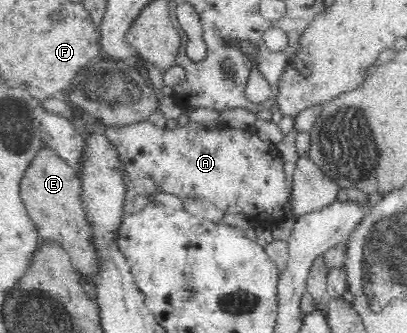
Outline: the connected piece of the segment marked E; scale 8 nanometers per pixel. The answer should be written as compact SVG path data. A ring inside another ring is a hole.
M42 147L24 174L21 187L21 199L24 199L28 216L36 223L40 237L46 239L47 245L60 245L62 250L71 257L77 276L84 277L88 279L88 283L98 286L98 275L102 275L106 263L98 241L104 240L98 240L94 222L88 220L88 208L84 202L81 178L68 163L58 158L54 152Z

